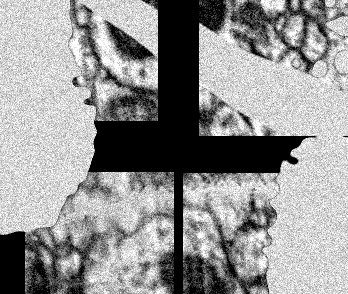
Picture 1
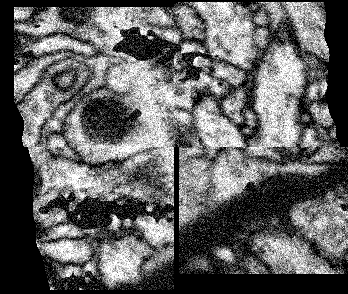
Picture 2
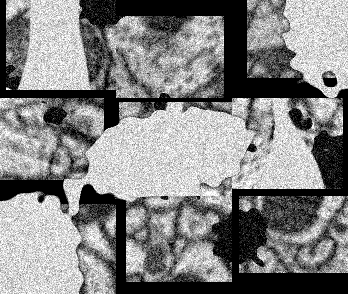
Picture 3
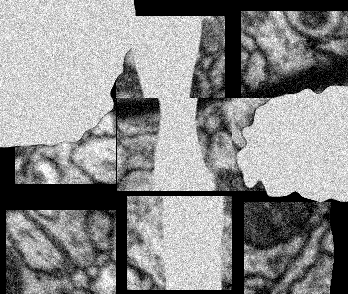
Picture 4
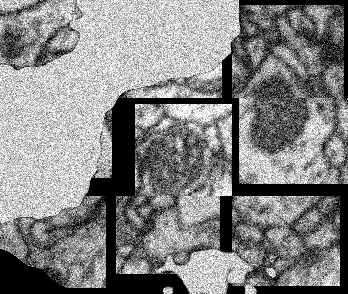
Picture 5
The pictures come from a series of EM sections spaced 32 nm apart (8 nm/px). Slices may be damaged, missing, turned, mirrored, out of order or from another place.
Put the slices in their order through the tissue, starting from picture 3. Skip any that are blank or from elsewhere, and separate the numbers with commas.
3, 1, 5, 2, 4

